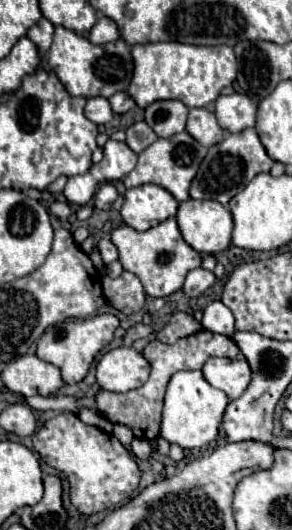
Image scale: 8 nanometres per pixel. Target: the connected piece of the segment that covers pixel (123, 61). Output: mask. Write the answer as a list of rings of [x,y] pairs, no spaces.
[[[63,26],[55,28],[55,38],[49,48],[47,62],[63,82],[67,92],[71,96],[83,96],[83,98],[93,98],[93,96],[111,98],[115,92],[127,90],[133,76],[131,46],[127,42],[117,40],[105,46],[93,46],[85,36],[79,36]]]

